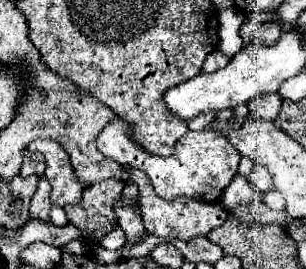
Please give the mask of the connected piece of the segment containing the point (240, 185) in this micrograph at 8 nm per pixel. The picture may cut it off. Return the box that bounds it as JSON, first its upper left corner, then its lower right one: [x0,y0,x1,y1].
[222,175,264,209]

